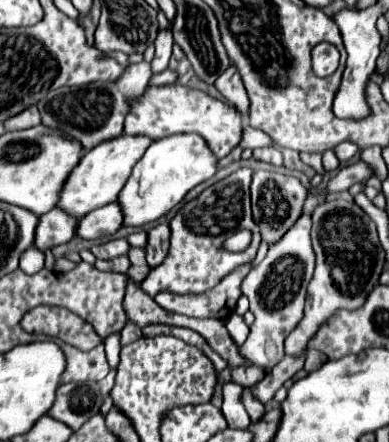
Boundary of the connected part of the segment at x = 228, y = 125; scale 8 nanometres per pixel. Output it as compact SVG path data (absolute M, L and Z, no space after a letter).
M181 84L173 86L151 86L145 96L141 96L133 112L125 118L125 134L143 134L153 140L173 136L173 134L185 134L193 132L205 138L209 142L209 148L219 156L227 156L235 146L239 146L243 136L243 122L241 114L235 106L221 102L201 90L187 88Z

